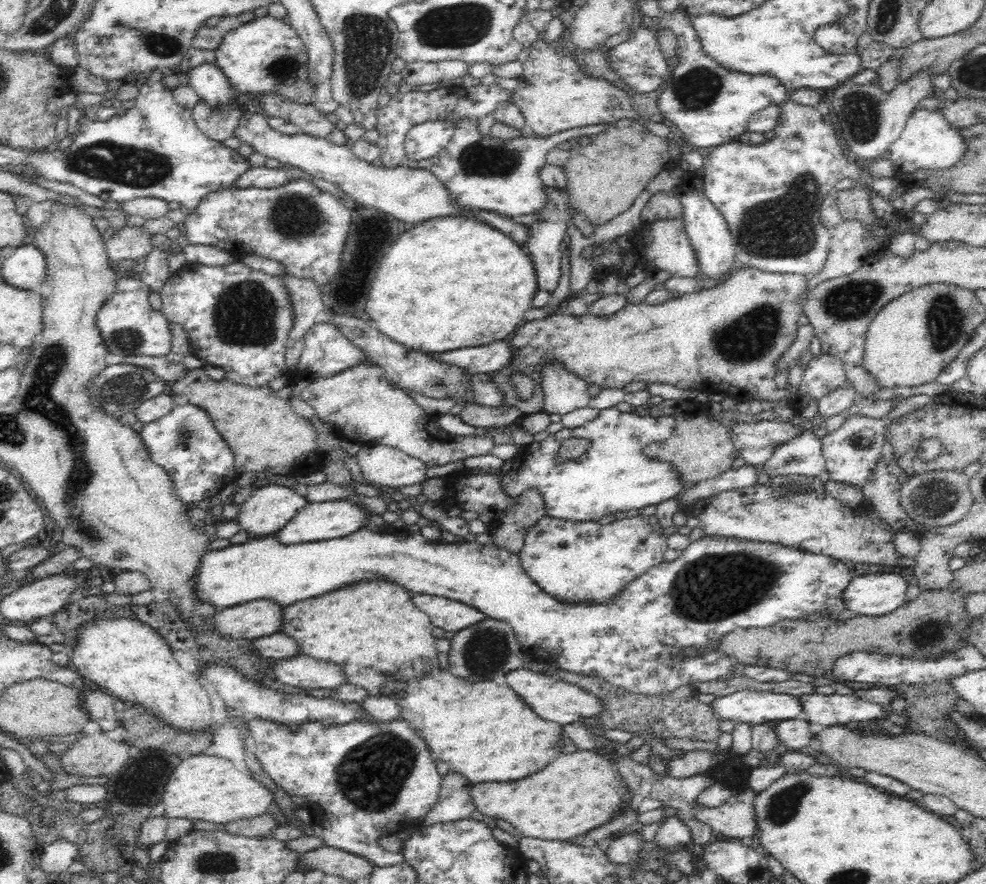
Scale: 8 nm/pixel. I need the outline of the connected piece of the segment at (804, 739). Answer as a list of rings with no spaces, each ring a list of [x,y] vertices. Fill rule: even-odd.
[[[807,720],[778,721],[776,740],[781,751],[805,751],[813,742],[816,727]]]

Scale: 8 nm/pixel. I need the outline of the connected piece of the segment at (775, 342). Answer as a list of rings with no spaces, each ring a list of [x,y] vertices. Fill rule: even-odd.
[[[736,266],[724,279],[713,283],[713,287],[697,288],[690,294],[674,294],[662,304],[646,304],[644,301],[628,303],[618,312],[606,316],[552,313],[546,318],[524,324],[516,336],[510,338],[510,364],[491,372],[490,377],[494,378],[492,382],[496,388],[501,390],[505,406],[518,408],[524,415],[545,411],[540,370],[544,362],[550,360],[559,362],[589,386],[596,385],[601,389],[622,388],[630,382],[644,382],[700,390],[702,396],[708,393],[724,394],[737,401],[786,401],[789,389],[777,377],[775,364],[796,338],[799,327],[796,322],[810,294],[810,290],[807,290],[809,281],[804,275],[776,274]],[[517,372],[528,375],[534,381],[533,395],[529,399],[520,399],[509,380]]]

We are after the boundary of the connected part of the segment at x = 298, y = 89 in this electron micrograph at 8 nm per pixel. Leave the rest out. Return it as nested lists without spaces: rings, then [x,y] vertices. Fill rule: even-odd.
[[[265,15],[252,19],[247,23],[242,23],[238,28],[225,33],[221,40],[221,45],[215,52],[216,66],[224,72],[232,84],[235,93],[245,99],[254,98],[258,94],[278,94],[284,96],[298,104],[313,103],[316,87],[312,87],[307,77],[308,55],[306,47],[299,37],[297,30],[290,26],[285,19],[278,19],[270,15]]]

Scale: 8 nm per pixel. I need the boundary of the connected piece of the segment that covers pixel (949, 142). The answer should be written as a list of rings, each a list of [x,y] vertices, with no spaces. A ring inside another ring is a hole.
[[[917,109],[906,122],[904,131],[900,138],[893,142],[888,151],[884,152],[882,159],[890,160],[895,166],[903,167],[904,170],[912,170],[917,167],[919,170],[946,170],[956,164],[966,156],[968,150],[966,139],[954,129],[946,118],[937,110]]]

